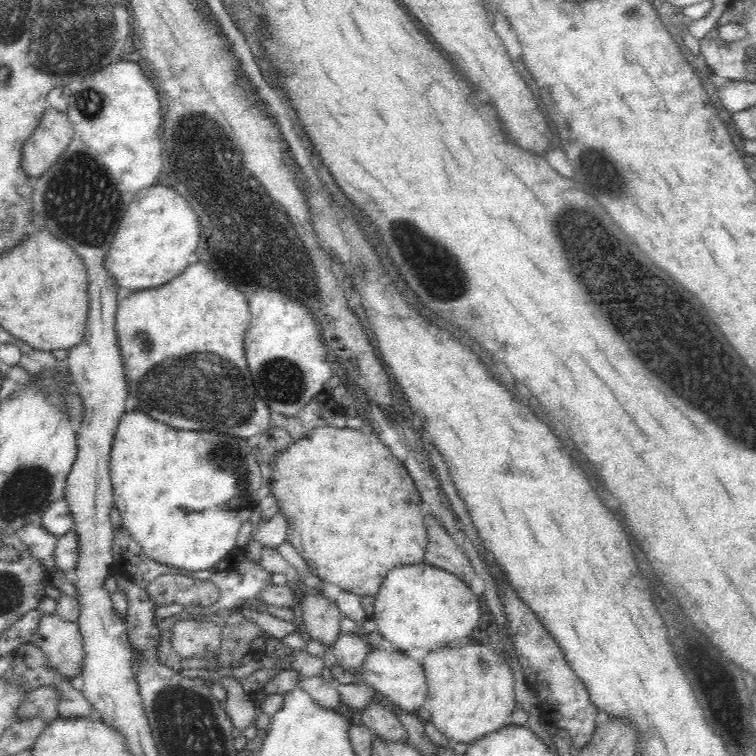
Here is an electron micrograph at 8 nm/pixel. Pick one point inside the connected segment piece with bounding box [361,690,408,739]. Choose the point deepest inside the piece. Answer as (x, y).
(377, 715)

